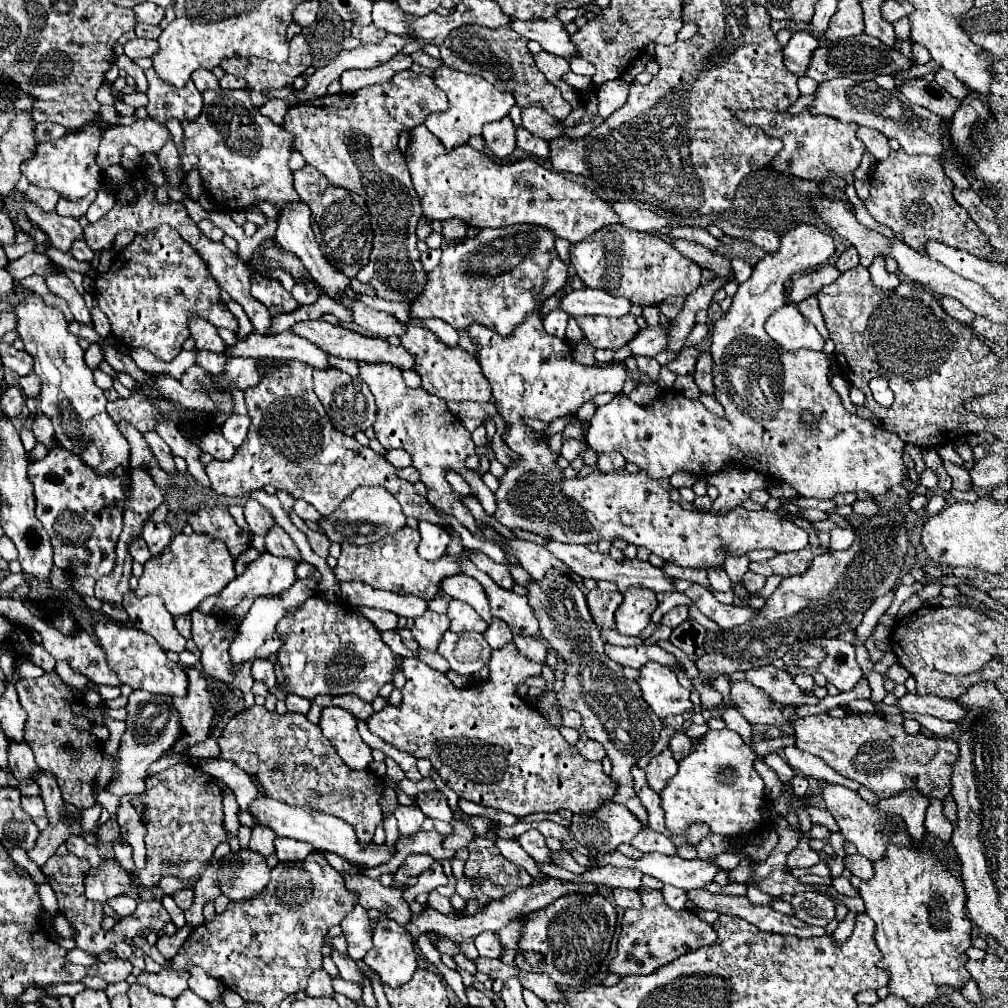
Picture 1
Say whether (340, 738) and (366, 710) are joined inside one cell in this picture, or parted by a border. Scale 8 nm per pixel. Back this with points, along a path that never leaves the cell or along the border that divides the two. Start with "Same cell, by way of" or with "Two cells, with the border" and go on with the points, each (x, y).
Two cells, with the border (330, 705), (349, 710), (358, 720)

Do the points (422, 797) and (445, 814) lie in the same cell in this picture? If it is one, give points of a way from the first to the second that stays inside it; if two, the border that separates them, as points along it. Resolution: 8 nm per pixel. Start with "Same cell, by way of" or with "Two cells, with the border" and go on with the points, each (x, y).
Same cell, by way of (439, 811)

